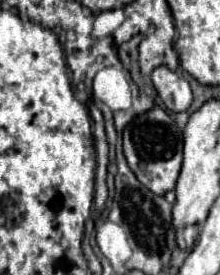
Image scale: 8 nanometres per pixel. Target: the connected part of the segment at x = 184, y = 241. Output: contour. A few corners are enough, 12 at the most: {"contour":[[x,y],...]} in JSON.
{"contour":[[189,225],[177,237],[179,247],[189,251],[199,237],[199,227]]}

